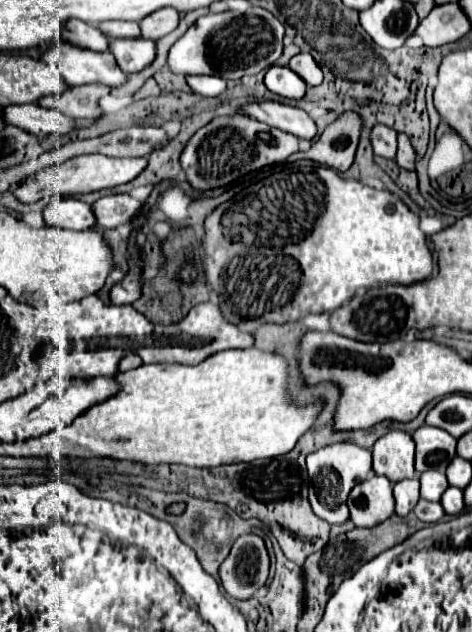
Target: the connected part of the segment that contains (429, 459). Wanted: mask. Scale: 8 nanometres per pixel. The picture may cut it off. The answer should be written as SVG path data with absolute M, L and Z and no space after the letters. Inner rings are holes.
M430 425L418 427L412 437L416 443L416 471L446 471L456 455L456 439L448 431Z

